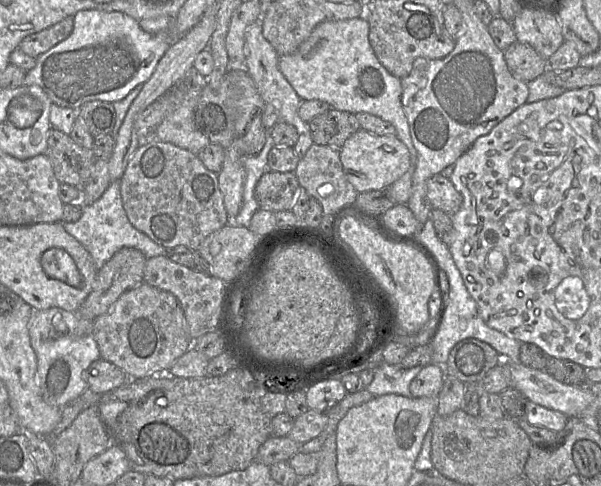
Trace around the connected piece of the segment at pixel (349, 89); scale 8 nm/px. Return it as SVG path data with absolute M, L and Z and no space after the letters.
M365 17L325 21L292 53L278 59L278 68L301 100L321 100L331 108L380 117L395 128L395 136L409 151L410 166L389 191L394 203L407 204L412 188L417 152L401 104L401 79L389 73L376 58L369 42L369 23Z

